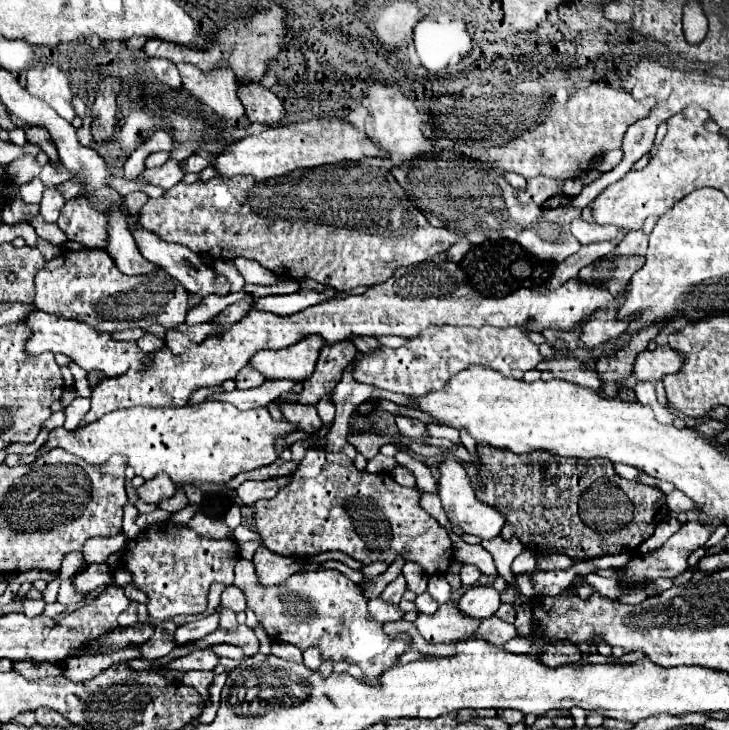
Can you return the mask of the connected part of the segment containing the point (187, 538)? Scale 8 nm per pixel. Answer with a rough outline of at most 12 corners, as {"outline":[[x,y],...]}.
{"outline":[[155,524],[123,550],[153,620],[203,614],[239,546]]}

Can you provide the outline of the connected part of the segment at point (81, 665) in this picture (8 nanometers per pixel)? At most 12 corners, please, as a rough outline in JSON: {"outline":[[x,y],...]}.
{"outline":[[139,650],[79,656],[63,662],[67,680],[83,682],[105,668],[139,658]]}

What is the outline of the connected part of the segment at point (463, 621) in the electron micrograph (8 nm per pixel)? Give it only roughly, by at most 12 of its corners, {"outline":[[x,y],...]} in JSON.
{"outline":[[453,602],[413,624],[429,644],[475,636],[479,620]]}

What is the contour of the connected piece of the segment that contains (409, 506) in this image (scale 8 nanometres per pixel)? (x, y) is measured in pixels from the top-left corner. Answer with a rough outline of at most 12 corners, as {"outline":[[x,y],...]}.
{"outline":[[283,404],[311,448],[257,532],[283,556],[339,550],[443,576],[449,530],[419,490],[319,450],[315,406]]}

